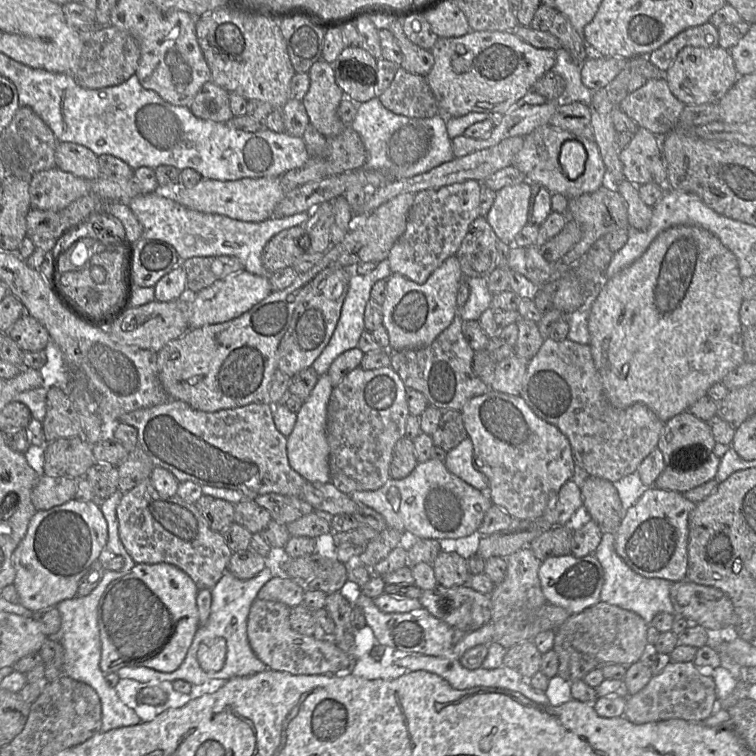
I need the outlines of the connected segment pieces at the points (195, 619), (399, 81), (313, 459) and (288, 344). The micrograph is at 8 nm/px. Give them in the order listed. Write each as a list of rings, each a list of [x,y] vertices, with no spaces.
[[[167,563],[136,564],[127,574],[112,581],[98,604],[102,648],[100,668],[103,673],[114,673],[124,667],[146,667],[163,673],[177,670],[200,627],[196,601],[198,591],[195,582],[187,573]]]
[[[400,67],[379,99],[386,109],[409,118],[432,118],[440,113],[426,78]]]
[[[327,374],[321,375],[308,399],[296,413],[296,423],[287,436],[290,466],[308,482],[330,482],[329,445],[326,437],[327,405],[334,386]]]
[[[346,268],[333,272],[310,291],[297,307],[289,329],[278,347],[278,370],[288,376],[311,367],[327,346],[338,323],[352,275]]]

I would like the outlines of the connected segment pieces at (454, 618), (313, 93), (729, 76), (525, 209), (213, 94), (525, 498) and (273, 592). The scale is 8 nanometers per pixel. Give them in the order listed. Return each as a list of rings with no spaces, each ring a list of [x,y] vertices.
[[[438,585],[422,591],[418,600],[428,613],[461,632],[478,630],[491,621],[490,595],[468,586],[447,588]]]
[[[321,59],[313,64],[308,75],[310,88],[302,103],[310,124],[326,138],[333,138],[346,127],[337,115],[337,109],[346,95],[336,83],[332,63]]]
[[[686,46],[662,76],[678,100],[685,105],[702,105],[719,102],[735,84],[739,74],[730,50],[719,46],[713,48]]]
[[[523,182],[501,188],[485,216],[499,240],[511,246],[516,235],[529,223],[531,186],[529,182]]]
[[[209,81],[200,88],[189,109],[198,118],[225,123],[234,117],[230,109],[229,94]]]
[[[489,390],[467,401],[460,412],[473,444],[473,463],[488,480],[487,495],[514,520],[541,517],[562,485],[579,476],[567,437],[539,418],[519,395]]]
[[[277,575],[260,589],[257,598],[265,601],[281,602],[293,608],[303,604],[305,590],[304,584],[286,575]]]

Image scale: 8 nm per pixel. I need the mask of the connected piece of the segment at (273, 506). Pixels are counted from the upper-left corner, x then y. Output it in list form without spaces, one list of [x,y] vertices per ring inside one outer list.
[[[268,493],[253,498],[259,506],[265,508],[276,522],[287,525],[315,509],[303,499],[277,493]]]

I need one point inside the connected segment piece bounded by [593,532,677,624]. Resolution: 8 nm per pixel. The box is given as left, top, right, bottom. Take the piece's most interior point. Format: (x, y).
(623, 587)

